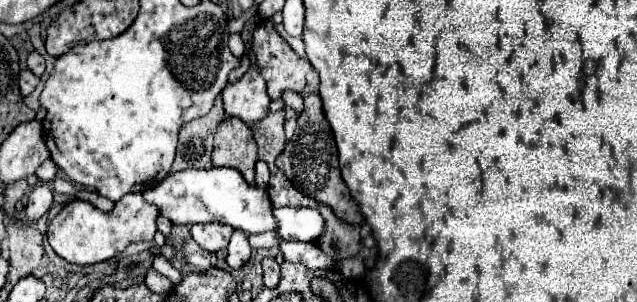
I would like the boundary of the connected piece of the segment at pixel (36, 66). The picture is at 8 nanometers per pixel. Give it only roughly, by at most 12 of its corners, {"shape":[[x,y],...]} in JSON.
{"shape":[[38,52],[28,56],[26,64],[38,78],[44,72],[44,58]]}

